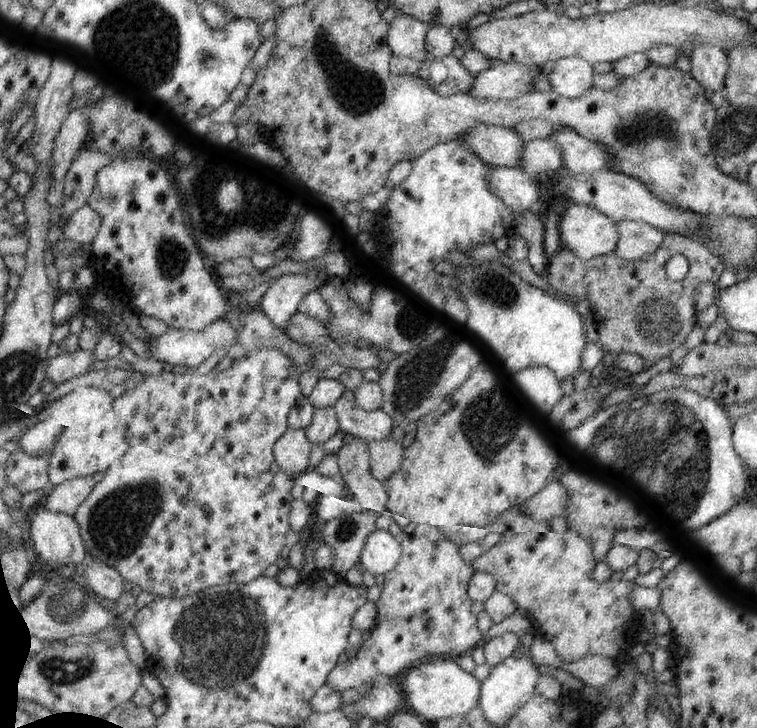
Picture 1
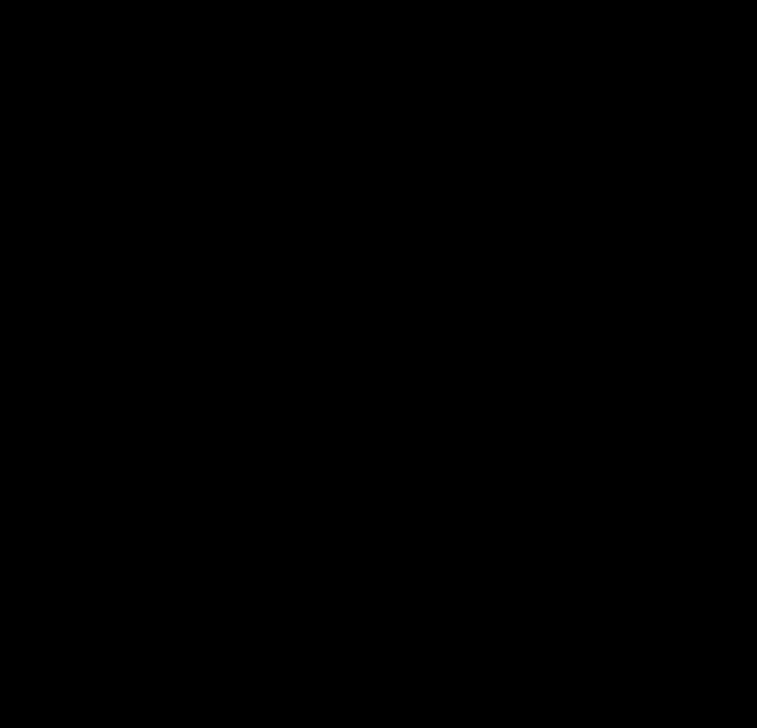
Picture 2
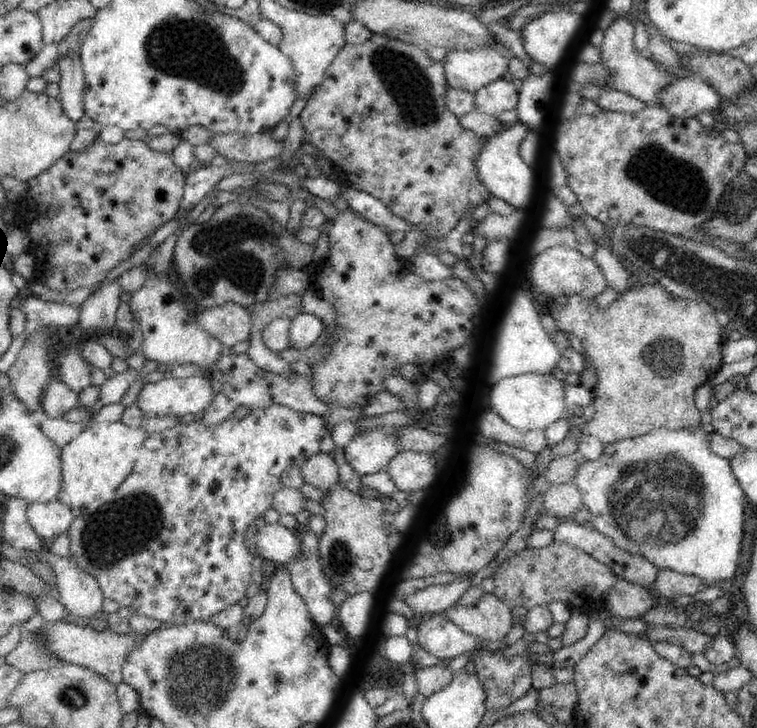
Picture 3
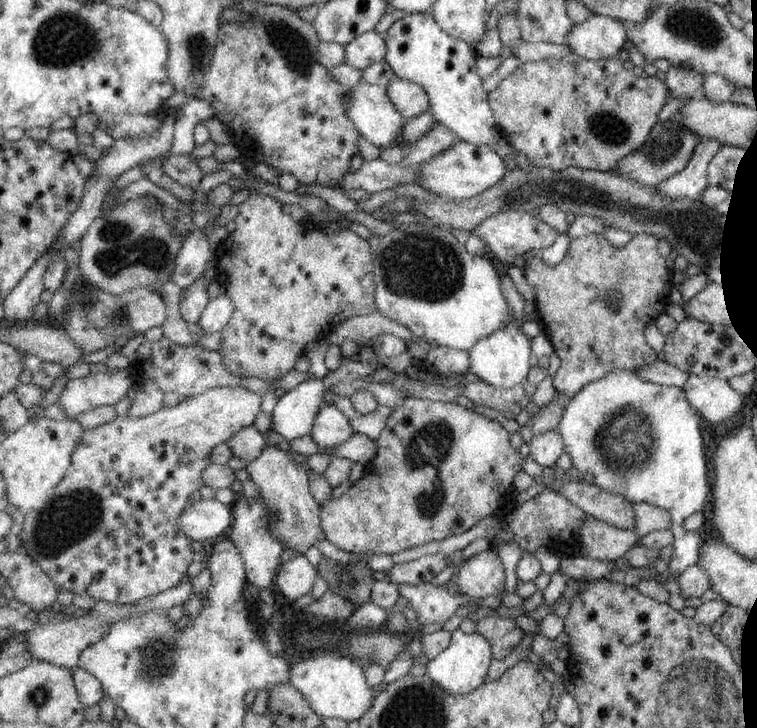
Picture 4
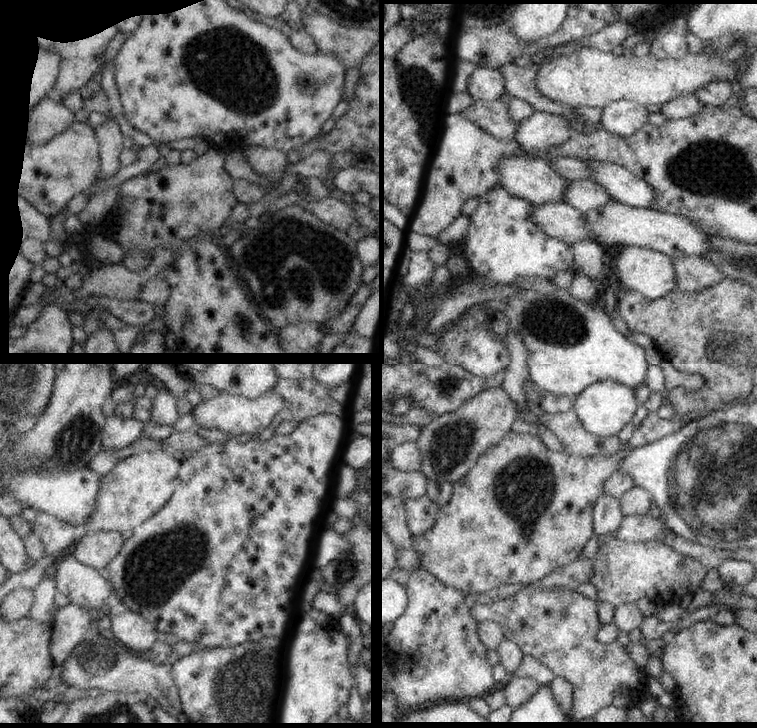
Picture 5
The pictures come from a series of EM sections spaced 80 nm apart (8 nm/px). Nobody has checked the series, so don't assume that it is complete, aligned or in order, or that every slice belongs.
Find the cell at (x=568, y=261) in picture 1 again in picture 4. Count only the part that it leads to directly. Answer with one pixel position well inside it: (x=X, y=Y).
(x=594, y=305)

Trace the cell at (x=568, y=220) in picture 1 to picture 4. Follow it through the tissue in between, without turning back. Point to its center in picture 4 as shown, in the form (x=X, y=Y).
(x=508, y=234)

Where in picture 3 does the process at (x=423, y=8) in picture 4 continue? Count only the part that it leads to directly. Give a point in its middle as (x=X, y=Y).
(x=554, y=38)

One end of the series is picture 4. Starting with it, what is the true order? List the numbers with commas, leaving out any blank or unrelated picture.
4, 3, 5, 1

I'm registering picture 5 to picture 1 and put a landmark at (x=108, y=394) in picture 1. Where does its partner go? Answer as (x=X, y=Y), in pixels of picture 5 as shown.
(x=171, y=459)

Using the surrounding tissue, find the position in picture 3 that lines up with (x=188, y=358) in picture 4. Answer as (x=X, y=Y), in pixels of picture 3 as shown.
(x=260, y=378)

